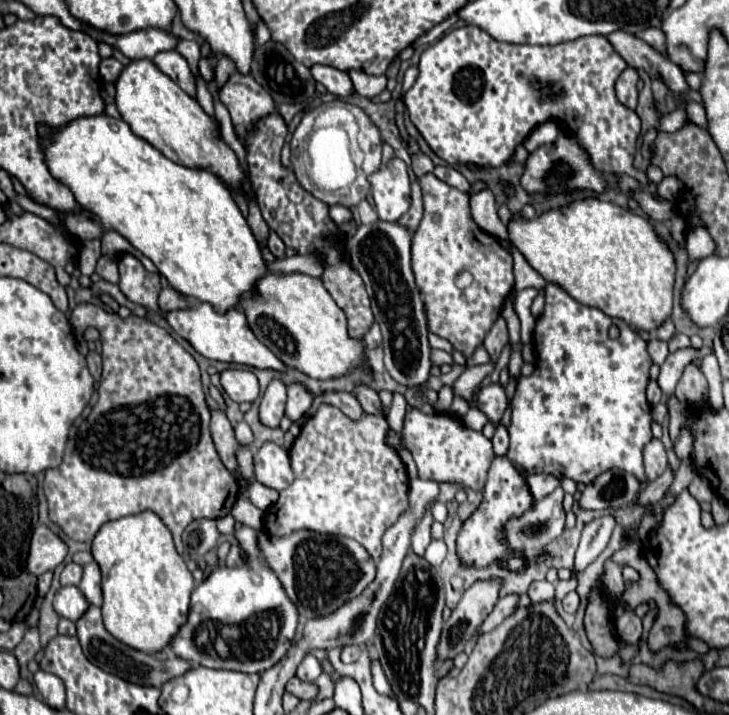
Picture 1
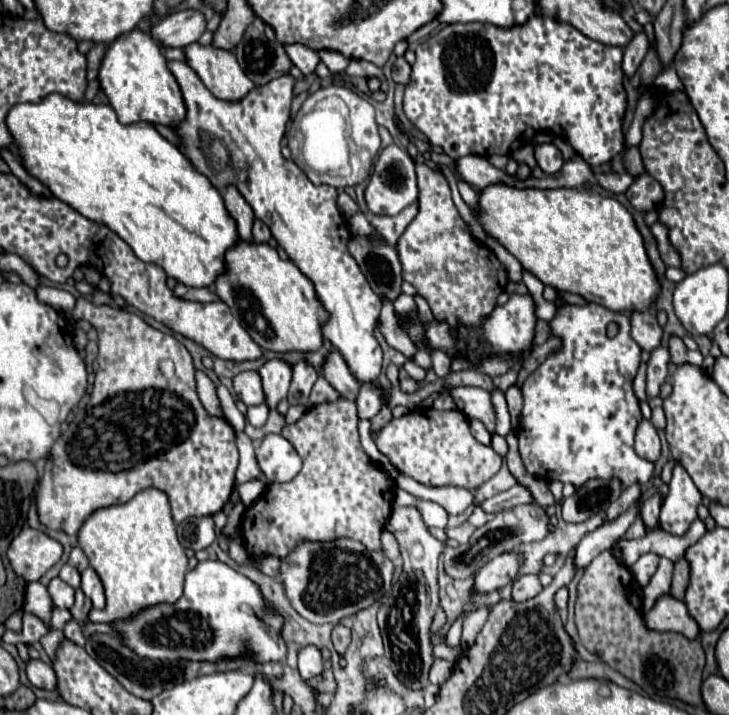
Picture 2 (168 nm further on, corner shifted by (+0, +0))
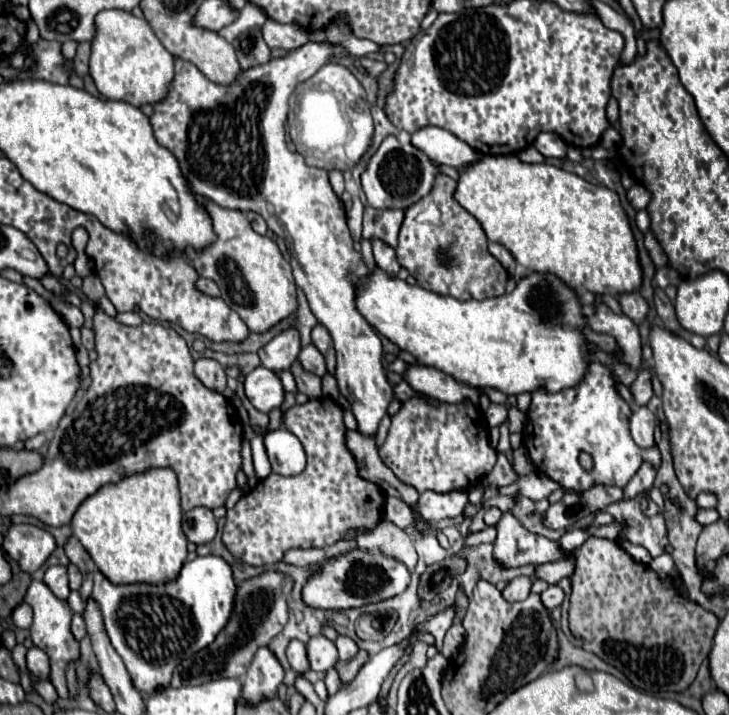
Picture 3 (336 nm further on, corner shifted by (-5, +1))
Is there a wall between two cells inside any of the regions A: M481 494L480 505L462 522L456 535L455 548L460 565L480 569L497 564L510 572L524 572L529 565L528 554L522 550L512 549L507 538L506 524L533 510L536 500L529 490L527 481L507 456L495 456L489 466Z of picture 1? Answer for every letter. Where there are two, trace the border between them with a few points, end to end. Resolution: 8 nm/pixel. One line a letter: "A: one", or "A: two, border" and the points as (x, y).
A: one

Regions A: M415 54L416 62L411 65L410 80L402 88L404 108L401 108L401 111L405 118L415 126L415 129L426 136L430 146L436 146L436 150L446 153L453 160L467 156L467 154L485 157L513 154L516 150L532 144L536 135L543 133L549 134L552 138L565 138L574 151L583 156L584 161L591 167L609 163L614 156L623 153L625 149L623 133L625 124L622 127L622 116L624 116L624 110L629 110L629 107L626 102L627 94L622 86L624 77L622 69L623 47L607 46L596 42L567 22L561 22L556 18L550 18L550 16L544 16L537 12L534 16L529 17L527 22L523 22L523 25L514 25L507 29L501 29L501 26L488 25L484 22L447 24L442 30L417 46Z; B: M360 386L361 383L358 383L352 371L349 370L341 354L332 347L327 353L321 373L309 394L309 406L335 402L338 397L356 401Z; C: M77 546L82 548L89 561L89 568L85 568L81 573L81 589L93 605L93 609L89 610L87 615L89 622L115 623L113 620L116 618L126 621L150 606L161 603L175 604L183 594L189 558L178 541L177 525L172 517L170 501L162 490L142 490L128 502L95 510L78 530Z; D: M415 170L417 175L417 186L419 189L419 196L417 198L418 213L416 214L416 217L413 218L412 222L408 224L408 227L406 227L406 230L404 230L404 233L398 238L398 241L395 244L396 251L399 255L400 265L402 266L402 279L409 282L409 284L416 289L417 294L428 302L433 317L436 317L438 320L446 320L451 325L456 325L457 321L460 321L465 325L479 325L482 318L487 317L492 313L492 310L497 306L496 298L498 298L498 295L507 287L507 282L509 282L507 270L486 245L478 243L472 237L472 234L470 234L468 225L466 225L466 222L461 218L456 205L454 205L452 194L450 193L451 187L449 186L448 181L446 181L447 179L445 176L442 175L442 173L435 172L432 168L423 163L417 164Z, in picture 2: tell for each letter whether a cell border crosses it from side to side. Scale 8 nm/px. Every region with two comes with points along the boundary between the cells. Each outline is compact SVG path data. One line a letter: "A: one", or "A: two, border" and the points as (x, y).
A: one
B: two, border (319, 374), (325, 377), (339, 396)
C: two, border (89, 567), (98, 575), (105, 598), (104, 607), (93, 609)
D: one

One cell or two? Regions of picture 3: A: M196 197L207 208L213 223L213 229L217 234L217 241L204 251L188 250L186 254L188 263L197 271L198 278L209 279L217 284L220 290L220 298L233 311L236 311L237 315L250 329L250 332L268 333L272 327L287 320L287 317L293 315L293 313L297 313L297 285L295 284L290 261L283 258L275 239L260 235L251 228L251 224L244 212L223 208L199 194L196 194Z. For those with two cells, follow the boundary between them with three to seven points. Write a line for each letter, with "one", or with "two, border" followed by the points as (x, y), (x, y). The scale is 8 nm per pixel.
A: one

